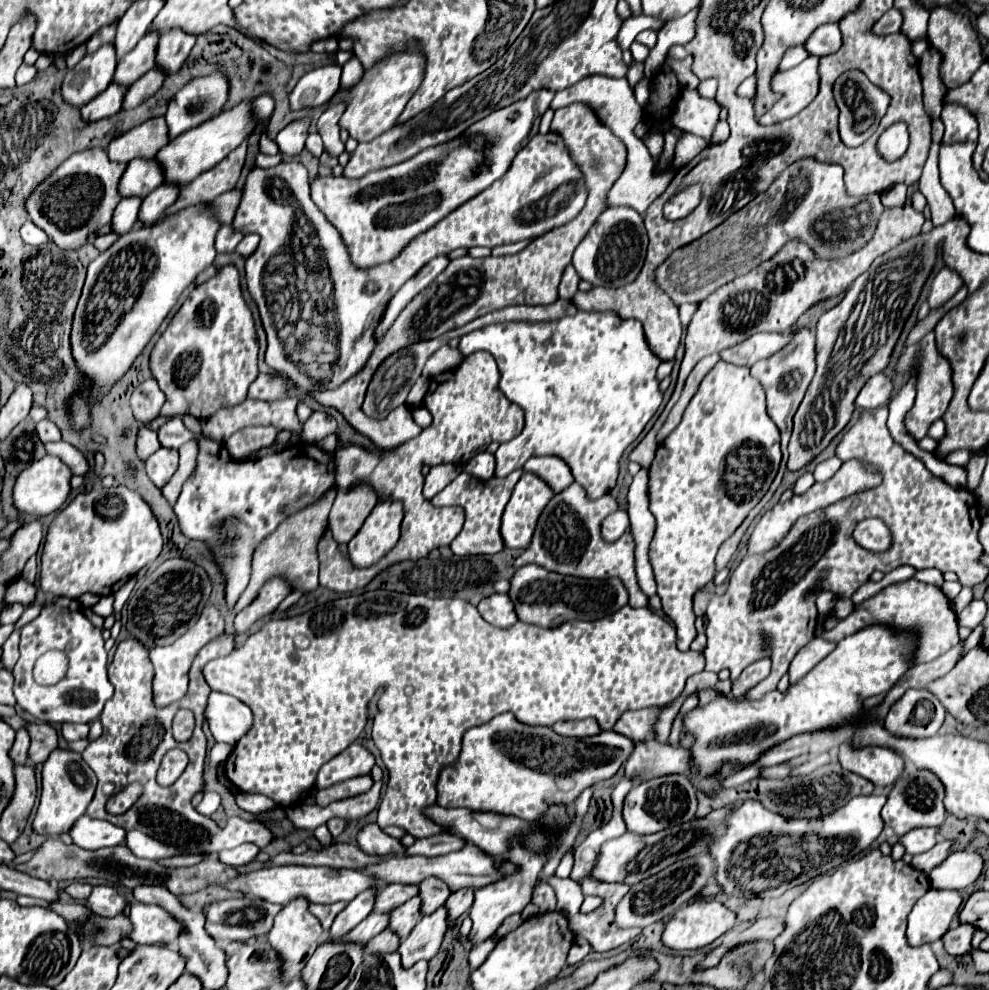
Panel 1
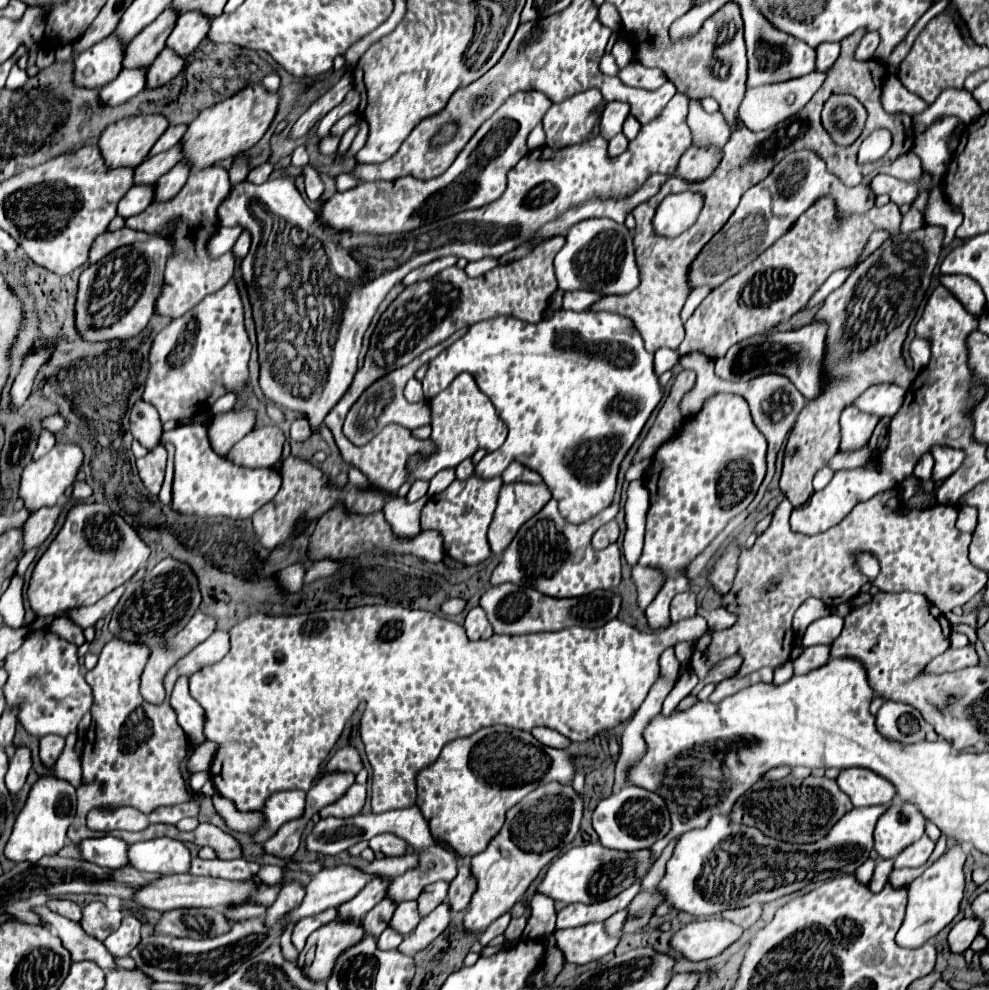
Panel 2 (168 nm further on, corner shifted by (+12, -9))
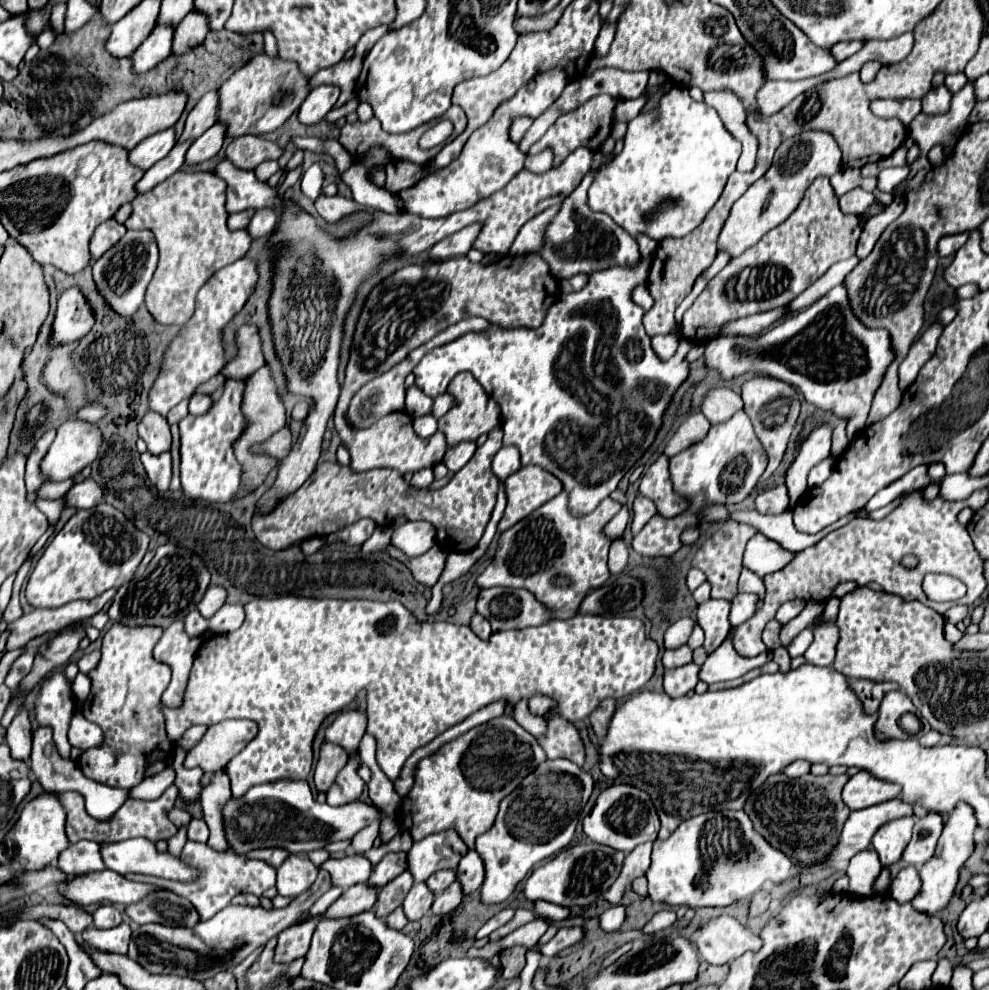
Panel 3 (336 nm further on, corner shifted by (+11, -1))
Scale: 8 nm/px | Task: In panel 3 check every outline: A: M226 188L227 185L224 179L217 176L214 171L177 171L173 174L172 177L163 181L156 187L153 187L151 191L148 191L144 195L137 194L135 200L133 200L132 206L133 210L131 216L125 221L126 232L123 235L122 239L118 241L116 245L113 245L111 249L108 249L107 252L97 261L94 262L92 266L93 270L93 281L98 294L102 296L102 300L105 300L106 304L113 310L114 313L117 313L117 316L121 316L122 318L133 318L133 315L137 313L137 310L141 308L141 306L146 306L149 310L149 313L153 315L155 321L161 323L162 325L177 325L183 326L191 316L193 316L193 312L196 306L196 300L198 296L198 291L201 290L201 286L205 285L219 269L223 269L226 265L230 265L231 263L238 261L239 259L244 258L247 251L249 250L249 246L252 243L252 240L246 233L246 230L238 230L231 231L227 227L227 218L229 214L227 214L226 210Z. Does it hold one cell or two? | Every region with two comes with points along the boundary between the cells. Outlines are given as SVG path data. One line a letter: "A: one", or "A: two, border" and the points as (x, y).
A: two, border (126, 230), (148, 229), (156, 240), (157, 266), (146, 286), (143, 297), (144, 305)

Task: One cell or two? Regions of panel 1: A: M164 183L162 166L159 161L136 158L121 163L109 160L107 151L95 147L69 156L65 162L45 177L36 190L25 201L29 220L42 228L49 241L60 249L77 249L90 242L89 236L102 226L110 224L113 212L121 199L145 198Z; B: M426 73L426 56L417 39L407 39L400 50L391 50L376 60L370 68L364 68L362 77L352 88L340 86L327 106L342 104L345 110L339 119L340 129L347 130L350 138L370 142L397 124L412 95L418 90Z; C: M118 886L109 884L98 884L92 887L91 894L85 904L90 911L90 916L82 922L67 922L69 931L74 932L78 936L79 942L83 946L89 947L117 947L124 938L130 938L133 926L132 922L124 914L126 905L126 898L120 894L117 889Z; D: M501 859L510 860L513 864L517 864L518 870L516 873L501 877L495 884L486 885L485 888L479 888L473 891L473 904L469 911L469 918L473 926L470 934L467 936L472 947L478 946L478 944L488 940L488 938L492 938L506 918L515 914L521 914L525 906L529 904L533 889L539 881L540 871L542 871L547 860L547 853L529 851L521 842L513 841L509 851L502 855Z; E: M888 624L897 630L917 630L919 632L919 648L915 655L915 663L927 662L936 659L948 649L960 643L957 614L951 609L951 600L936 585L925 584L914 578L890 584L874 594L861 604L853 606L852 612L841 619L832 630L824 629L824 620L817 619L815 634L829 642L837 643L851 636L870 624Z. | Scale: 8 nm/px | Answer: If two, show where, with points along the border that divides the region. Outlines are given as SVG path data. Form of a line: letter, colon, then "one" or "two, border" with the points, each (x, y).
A: two, border (127, 163), (119, 177), (116, 188), (121, 198)
B: one
C: two, border (92, 912), (102, 916), (113, 916), (122, 912)
D: one
E: one

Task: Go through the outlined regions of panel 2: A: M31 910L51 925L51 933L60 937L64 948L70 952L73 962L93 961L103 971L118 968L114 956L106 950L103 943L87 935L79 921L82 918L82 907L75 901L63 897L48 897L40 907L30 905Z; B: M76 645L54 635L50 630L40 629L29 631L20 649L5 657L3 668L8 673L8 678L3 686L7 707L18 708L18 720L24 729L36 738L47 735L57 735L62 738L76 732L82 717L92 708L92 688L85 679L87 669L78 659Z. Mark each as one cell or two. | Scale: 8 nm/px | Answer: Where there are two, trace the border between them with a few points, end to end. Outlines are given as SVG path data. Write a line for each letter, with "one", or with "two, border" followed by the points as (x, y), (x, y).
A: two, border (44, 902), (50, 910), (78, 922)
B: one

